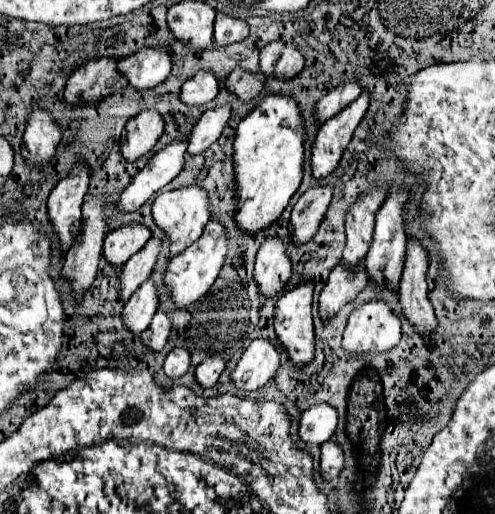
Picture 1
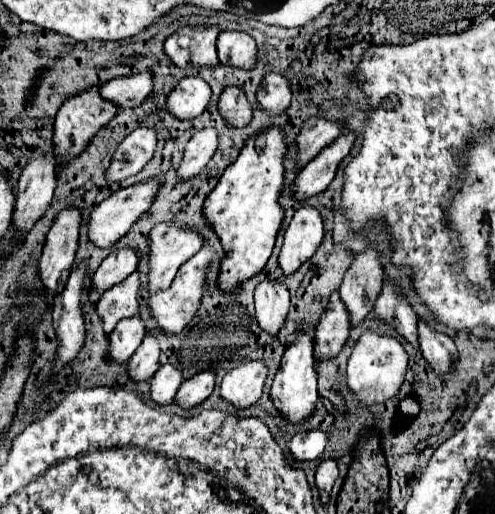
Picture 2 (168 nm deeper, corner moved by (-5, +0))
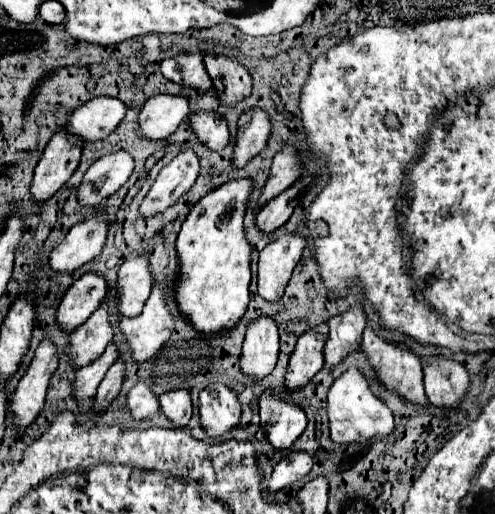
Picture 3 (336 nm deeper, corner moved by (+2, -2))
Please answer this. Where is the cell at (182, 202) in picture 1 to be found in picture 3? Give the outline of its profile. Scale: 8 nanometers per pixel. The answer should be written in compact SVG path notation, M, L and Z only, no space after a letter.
M131 254L117 272L117 310L121 316L137 316L147 302L153 276L149 272L147 256Z

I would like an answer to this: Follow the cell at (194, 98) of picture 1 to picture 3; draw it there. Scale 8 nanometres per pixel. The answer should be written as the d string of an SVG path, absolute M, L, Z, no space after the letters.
M157 94L149 98L139 112L139 134L145 140L165 140L185 118L189 118L187 98Z

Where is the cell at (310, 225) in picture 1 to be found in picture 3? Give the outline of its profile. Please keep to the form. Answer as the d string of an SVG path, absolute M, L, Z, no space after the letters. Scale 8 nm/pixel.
M285 234L277 242L267 244L259 252L257 262L257 292L267 302L281 300L289 276L301 258L305 238Z

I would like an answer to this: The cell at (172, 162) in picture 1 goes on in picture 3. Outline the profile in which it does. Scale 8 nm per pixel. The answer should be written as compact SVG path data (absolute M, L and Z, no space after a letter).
M97 212L97 216L91 216L85 222L75 224L67 232L65 240L57 244L47 256L49 268L59 274L73 274L85 262L101 254L105 236L107 236L107 224L103 212Z

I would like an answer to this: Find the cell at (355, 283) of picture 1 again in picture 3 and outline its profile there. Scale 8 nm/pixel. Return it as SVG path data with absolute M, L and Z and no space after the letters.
M319 324L317 328L301 336L301 340L297 340L285 372L285 388L289 392L307 386L311 378L323 368L323 346L327 342L327 334L327 324Z

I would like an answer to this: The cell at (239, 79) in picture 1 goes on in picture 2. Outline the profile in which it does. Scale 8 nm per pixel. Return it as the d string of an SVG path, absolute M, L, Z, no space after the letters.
M228 86L228 90L222 92L218 110L230 126L246 126L252 118L252 104L238 86Z

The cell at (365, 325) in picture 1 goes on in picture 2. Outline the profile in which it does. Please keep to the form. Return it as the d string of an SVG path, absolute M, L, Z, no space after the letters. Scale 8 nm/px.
M364 330L358 342L354 344L352 356L348 360L348 372L346 372L348 386L362 404L384 402L400 390L406 366L408 366L408 354L396 338L384 336L376 330Z

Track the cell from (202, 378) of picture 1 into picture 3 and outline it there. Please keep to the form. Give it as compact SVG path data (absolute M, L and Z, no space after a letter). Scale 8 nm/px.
M173 390L159 396L161 412L167 420L171 420L177 428L185 428L191 420L191 394L189 390Z

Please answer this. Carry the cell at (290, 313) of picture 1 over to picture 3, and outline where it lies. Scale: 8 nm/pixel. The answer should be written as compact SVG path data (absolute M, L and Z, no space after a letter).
M271 390L259 398L261 428L275 450L289 448L305 430L307 418L299 406L283 402Z

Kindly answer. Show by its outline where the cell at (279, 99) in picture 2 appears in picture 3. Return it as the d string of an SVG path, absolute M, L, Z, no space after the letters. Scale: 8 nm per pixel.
M259 108L241 114L237 122L237 138L231 158L231 164L235 168L245 168L247 162L265 148L271 132L269 128L269 116Z

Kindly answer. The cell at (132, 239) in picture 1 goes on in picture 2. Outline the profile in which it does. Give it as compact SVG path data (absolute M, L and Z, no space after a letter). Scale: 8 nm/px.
M126 246L126 248L118 248L118 250L110 252L92 278L94 288L90 292L90 300L98 302L102 292L112 288L114 284L122 282L128 274L132 274L138 268L138 262L140 262L140 256L138 256L136 248Z

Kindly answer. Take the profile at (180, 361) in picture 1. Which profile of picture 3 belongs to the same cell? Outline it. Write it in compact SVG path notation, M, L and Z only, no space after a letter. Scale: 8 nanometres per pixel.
M145 382L135 384L135 388L129 390L127 394L127 410L131 412L133 420L145 420L159 412L159 400L151 392L151 386Z

